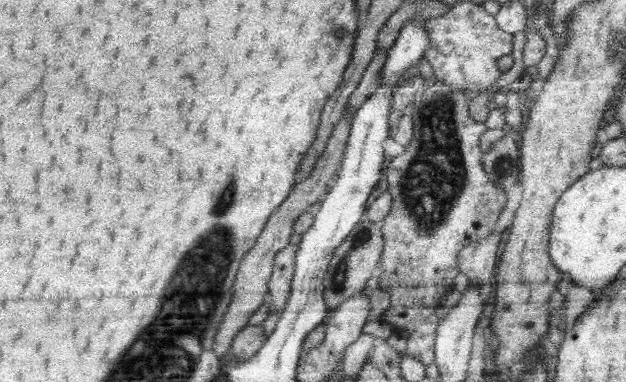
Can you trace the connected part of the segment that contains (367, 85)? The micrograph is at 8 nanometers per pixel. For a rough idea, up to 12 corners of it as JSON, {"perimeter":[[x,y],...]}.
{"perimeter":[[390,48],[378,50],[349,106],[359,110],[384,82]]}

